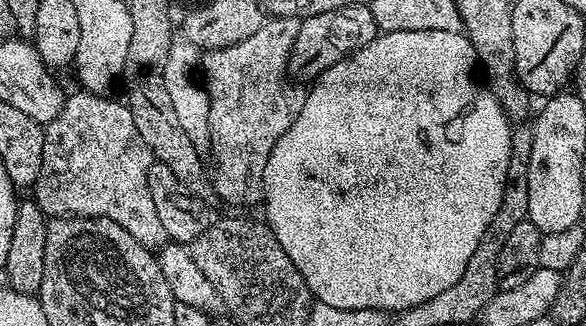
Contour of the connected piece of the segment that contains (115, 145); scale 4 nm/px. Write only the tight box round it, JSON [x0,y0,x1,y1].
[34,89,169,249]

